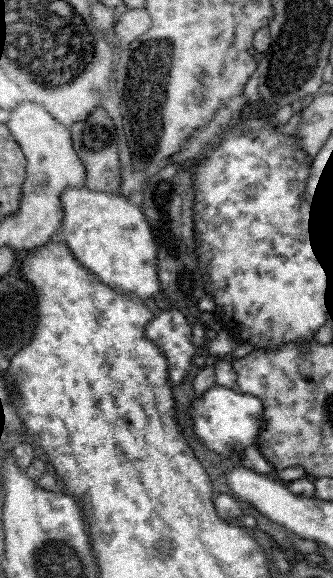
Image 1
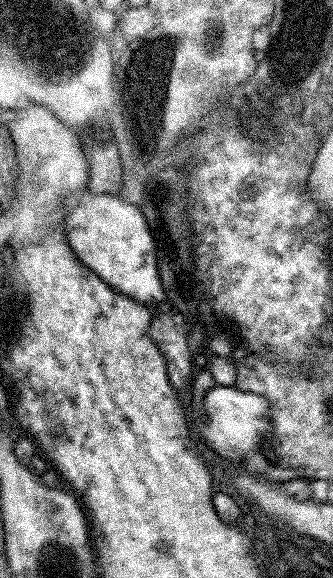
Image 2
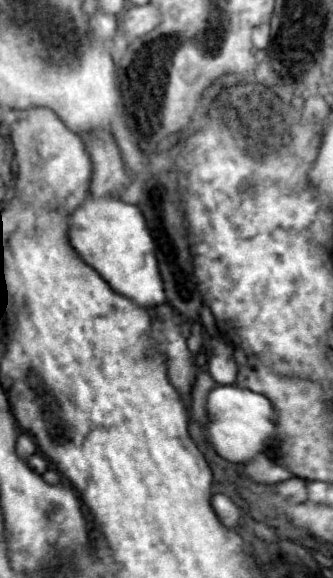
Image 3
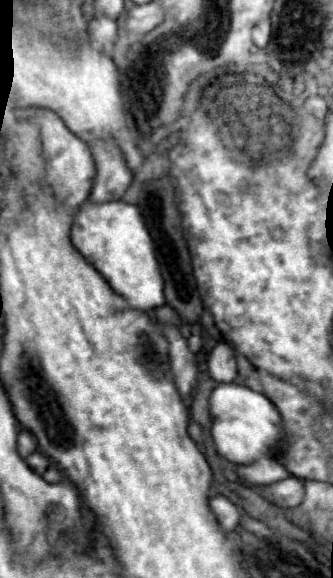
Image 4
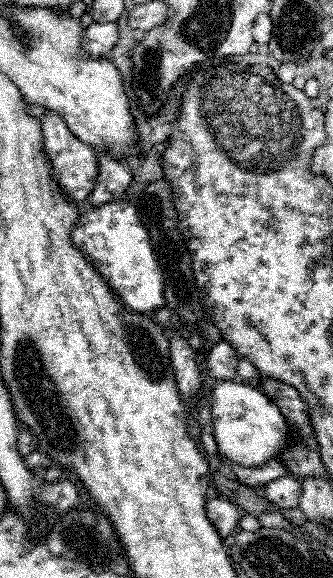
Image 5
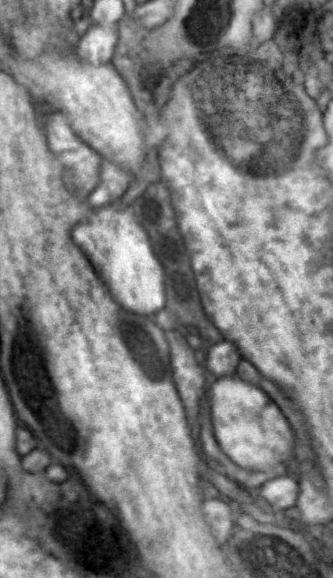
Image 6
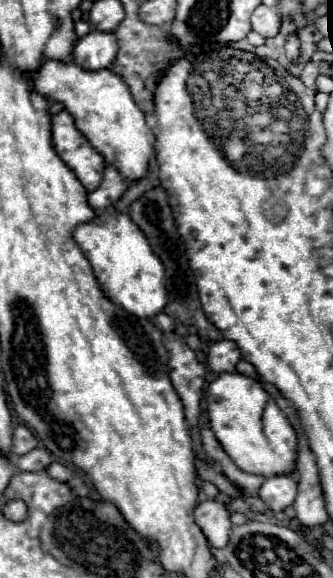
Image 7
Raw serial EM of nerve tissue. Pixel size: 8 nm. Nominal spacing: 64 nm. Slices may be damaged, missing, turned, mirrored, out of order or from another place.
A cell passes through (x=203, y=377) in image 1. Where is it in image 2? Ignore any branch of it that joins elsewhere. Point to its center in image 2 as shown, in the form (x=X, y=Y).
(x=205, y=382)

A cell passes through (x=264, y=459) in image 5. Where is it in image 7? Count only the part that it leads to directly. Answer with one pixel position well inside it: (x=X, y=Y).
(x=253, y=430)

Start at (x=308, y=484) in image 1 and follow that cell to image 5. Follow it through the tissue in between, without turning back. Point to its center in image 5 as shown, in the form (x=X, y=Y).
(x=286, y=492)

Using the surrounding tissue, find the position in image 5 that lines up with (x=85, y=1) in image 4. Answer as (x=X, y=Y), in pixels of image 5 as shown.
(x=85, y=1)

